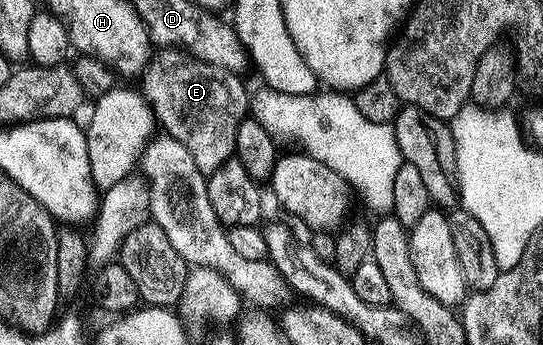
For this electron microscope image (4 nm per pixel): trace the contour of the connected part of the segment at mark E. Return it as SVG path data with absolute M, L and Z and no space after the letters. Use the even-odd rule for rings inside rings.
M164 47L155 52L140 77L144 79L142 96L155 114L155 120L161 126L164 124L165 134L190 151L204 174L218 171L218 167L229 161L236 152L238 119L245 116L250 102L240 79L233 80L236 82L228 86L229 78L223 69L175 47Z

